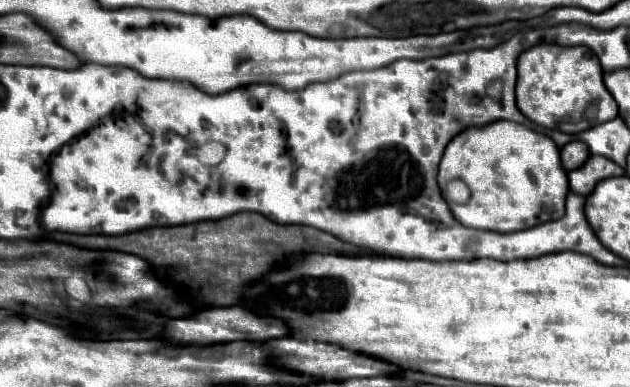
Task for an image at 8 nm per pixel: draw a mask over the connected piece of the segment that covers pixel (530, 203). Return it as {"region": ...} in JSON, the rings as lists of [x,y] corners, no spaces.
{"region":[[[497,120],[483,128],[469,128],[465,132],[461,132],[459,136],[455,136],[443,154],[437,180],[439,180],[439,186],[443,192],[451,180],[463,180],[471,190],[471,198],[465,204],[447,200],[453,216],[463,226],[481,228],[481,230],[485,226],[493,226],[493,228],[489,228],[493,232],[519,232],[519,230],[527,230],[527,228],[533,228],[533,226],[549,222],[549,220],[557,220],[565,212],[565,196],[569,194],[567,172],[565,172],[565,168],[561,168],[559,148],[555,146],[555,142],[545,134],[539,134],[523,124],[509,122],[509,120]]]}

